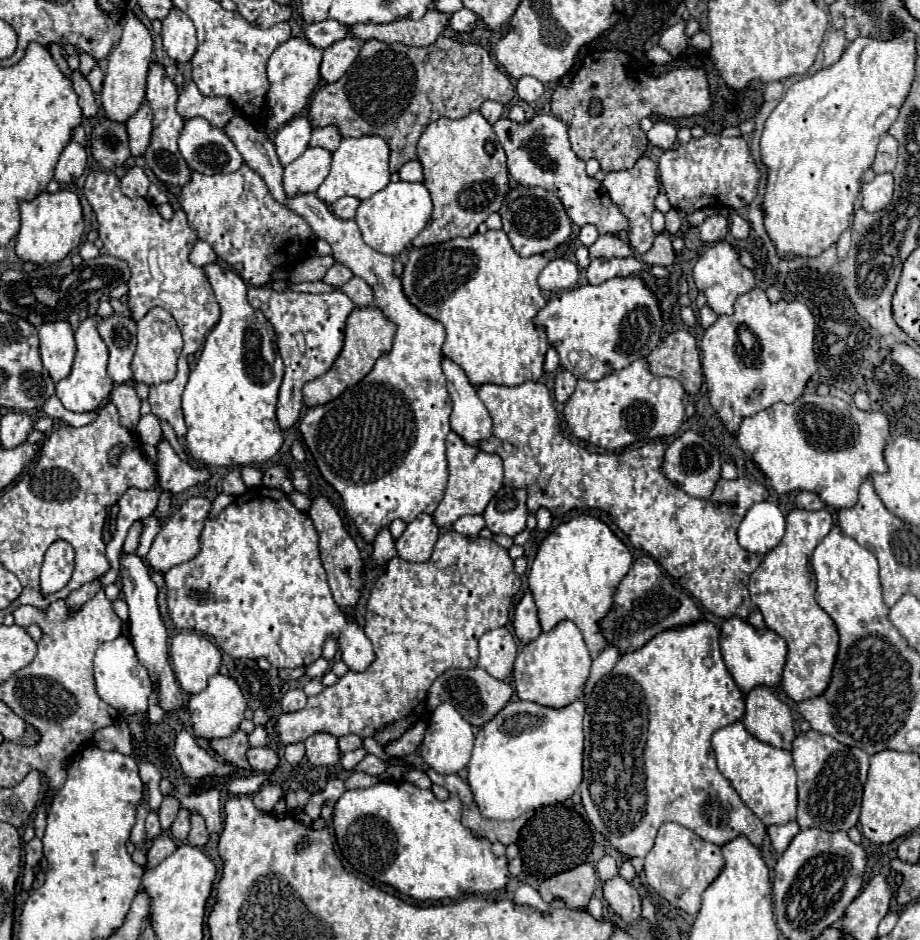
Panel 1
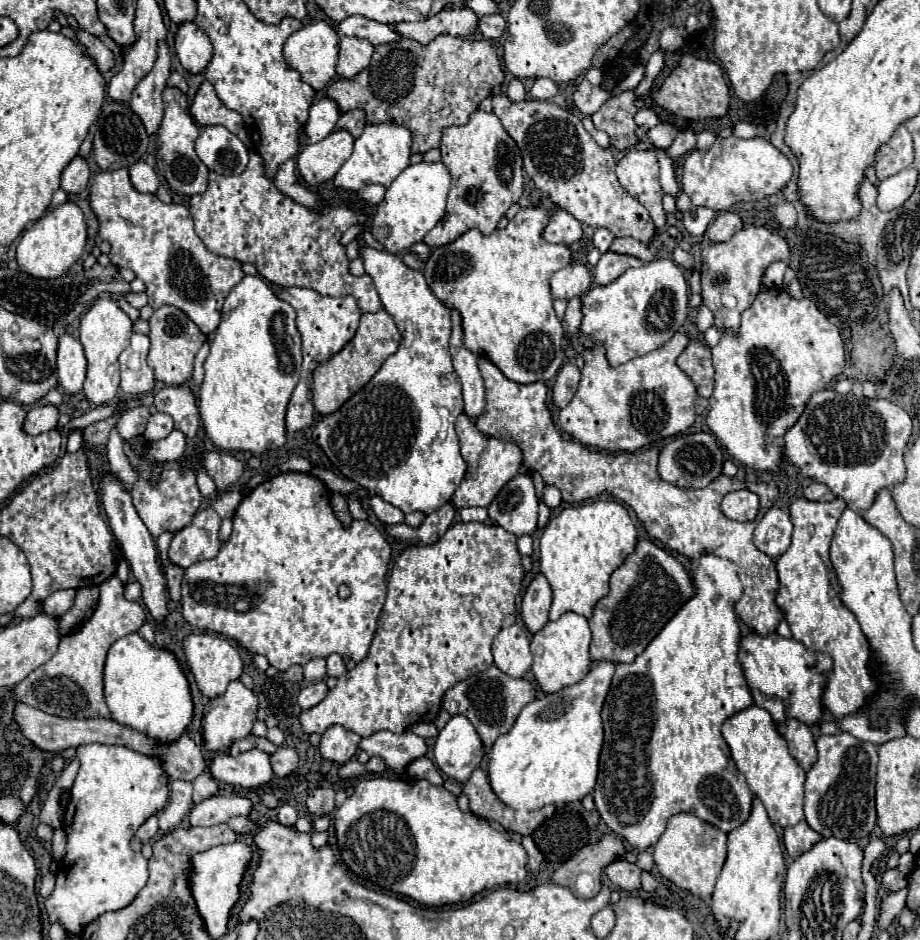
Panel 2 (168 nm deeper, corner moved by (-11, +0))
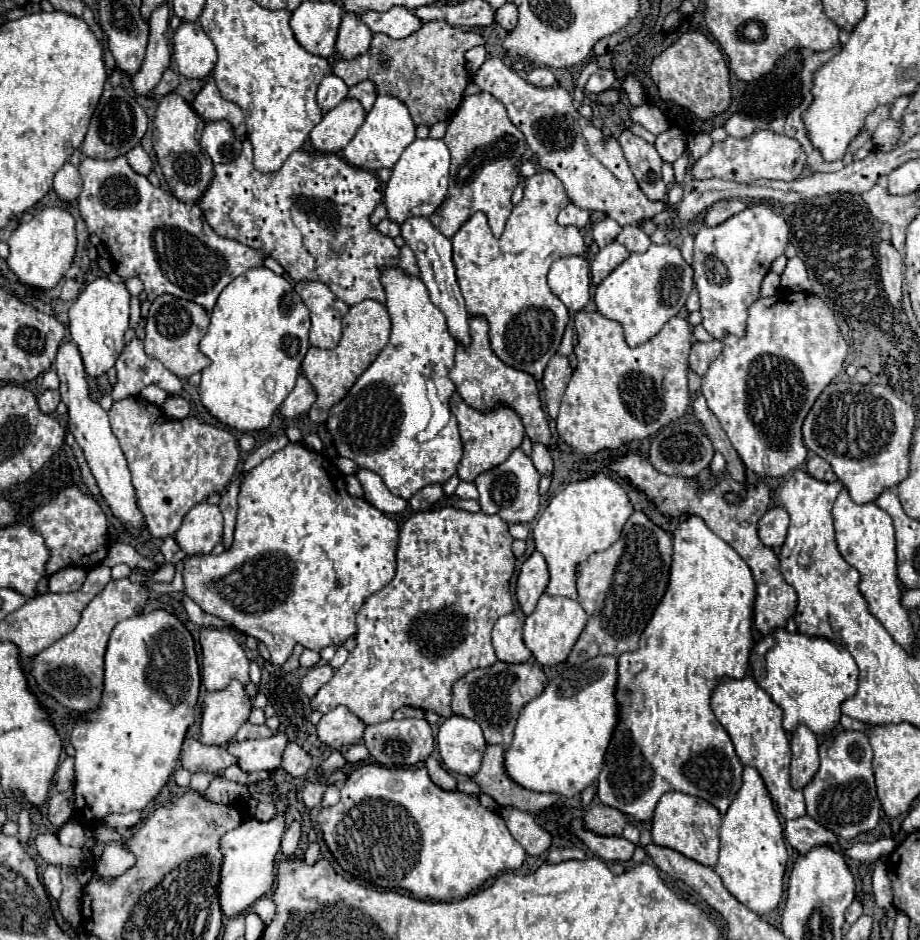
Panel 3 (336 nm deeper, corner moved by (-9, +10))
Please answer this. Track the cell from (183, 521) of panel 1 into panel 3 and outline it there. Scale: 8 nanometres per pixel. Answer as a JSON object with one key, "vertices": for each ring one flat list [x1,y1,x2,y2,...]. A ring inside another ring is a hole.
{"vertices":[[201,502,193,506,185,518,181,528,175,532,177,544,187,556,193,554,209,554,215,544,221,542,223,536,223,516,219,506,209,502]]}

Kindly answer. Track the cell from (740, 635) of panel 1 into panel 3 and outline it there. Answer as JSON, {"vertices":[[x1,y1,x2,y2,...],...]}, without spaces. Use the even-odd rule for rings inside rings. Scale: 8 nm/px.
{"vertices":[[775,630,753,646,749,660,757,684,783,708,783,730,791,734,799,724,805,724,813,734,829,734,839,724,841,704,857,692,857,662,827,638]]}

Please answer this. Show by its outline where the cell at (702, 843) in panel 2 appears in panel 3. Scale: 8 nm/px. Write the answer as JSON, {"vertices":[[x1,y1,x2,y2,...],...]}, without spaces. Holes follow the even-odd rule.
{"vertices":[[667,792,661,796,653,812,651,836,653,842,657,842,657,846,669,846,695,862,715,866,719,852,719,826,721,826,721,814,713,804,683,792]]}

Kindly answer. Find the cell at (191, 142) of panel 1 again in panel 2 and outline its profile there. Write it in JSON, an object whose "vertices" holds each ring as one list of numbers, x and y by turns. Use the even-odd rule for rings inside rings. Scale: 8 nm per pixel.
{"vertices":[[223,126,203,128,195,140,195,152,217,174,241,174,249,162,245,144]]}

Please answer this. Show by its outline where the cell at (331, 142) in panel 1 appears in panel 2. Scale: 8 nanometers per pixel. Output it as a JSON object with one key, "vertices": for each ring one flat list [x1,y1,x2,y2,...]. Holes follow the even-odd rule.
{"vertices":[[351,110,343,112,335,130,347,130,353,138,359,138,365,128,365,112,363,110]]}

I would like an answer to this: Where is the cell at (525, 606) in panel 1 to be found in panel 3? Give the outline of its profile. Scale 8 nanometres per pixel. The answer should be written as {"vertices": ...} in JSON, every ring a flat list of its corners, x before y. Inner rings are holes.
{"vertices":[[533,552,521,566,519,576,517,576,517,600,521,610,529,616,535,610,535,604,539,596,545,592,549,580,547,572,547,562,541,552]]}

